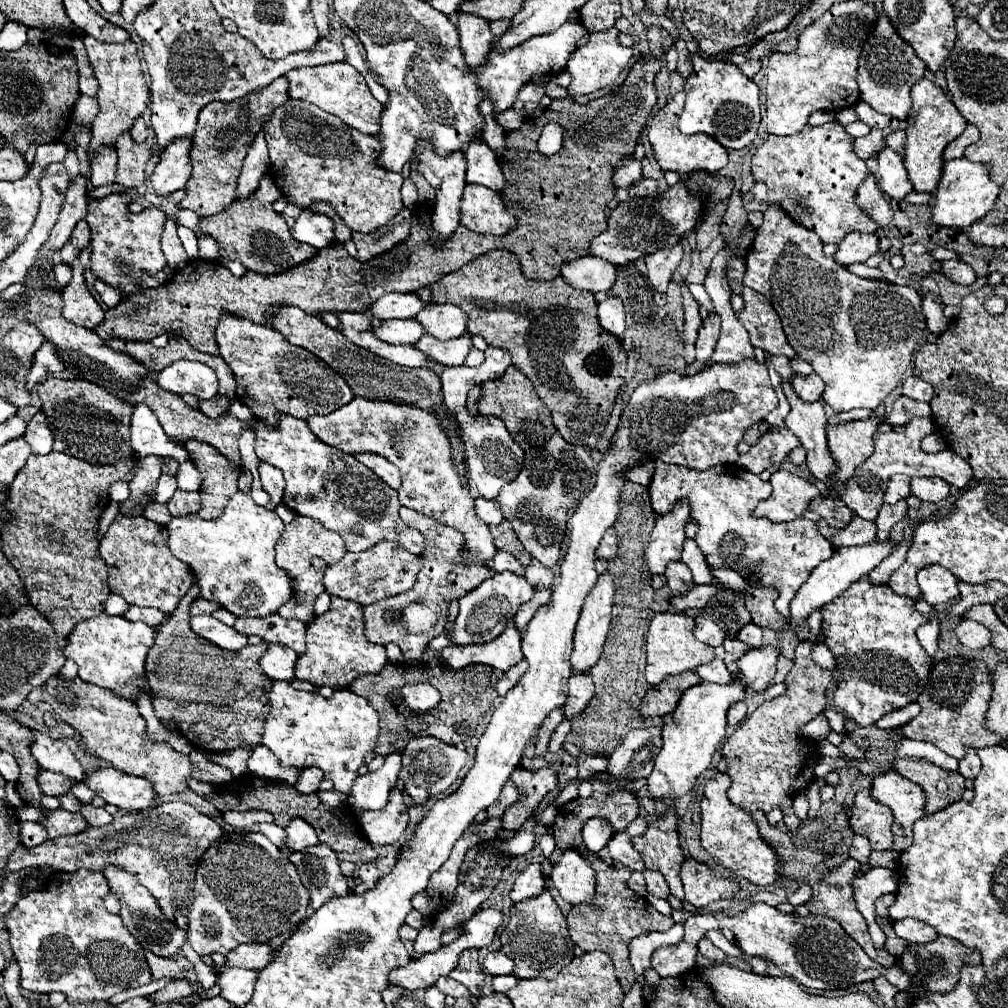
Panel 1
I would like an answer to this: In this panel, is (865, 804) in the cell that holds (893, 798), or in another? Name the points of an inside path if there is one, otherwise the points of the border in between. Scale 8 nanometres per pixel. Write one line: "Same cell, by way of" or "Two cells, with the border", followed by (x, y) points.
Two cells, with the border (871, 788), (874, 800), (888, 806), (894, 815), (891, 827), (894, 837), (893, 849)

